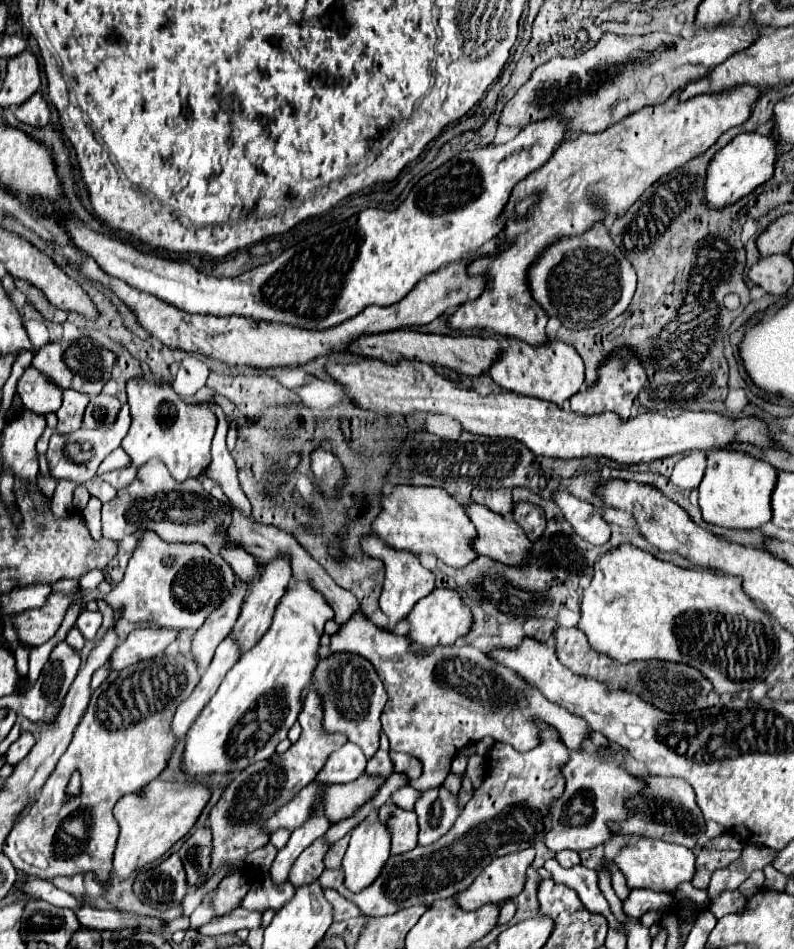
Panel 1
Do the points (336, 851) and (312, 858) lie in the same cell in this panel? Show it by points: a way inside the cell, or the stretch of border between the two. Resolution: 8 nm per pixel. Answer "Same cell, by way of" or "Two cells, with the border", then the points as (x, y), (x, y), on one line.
Two cells, with the border (326, 868), (324, 866), (323, 859), (325, 853), (328, 851), (329, 844)

